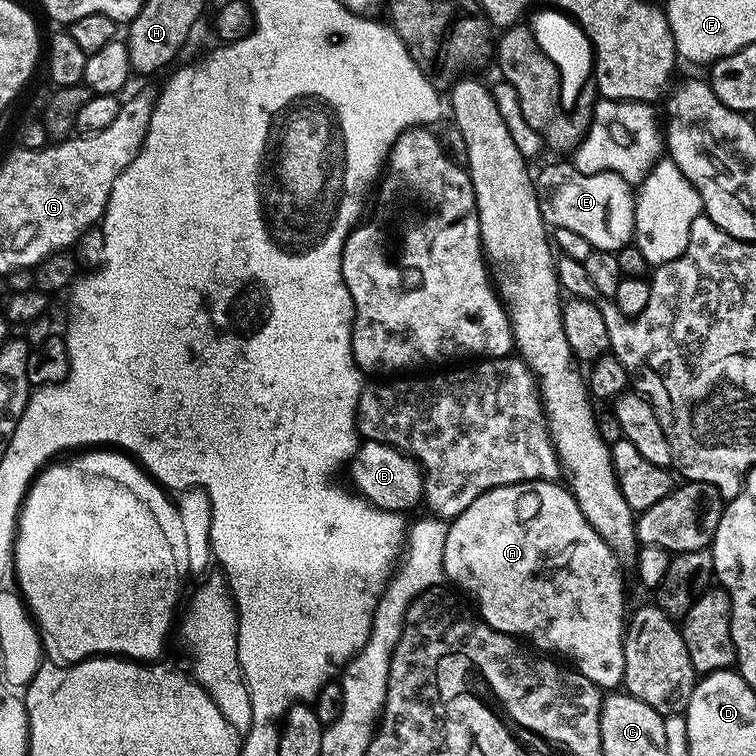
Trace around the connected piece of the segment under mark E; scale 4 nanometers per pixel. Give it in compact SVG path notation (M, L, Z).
M575 163L548 164L534 176L538 210L542 210L545 225L562 230L574 230L590 242L598 252L615 252L633 243L636 234L636 197L633 185L618 174L599 172L582 174Z

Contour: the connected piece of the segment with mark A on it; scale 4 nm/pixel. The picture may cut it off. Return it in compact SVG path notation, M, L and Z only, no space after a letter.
M528 492L528 508L516 508L516 512L528 512L528 516L496 516L496 512L488 512L488 516L484 516L484 508L480 508L480 504L472 504L467 512L452 517L446 534L445 577L449 581L453 580L462 591L469 592L476 599L476 604L480 607L478 609L480 619L485 620L494 630L505 632L508 636L523 638L533 649L541 653L555 654L557 657L565 656L560 658L575 662L581 674L590 678L590 682L594 682L601 690L619 689L624 682L624 633L626 631L624 576L620 573L622 562L616 557L613 548L600 537L598 530L594 530L594 526L586 522L582 510L576 512L579 506L575 498L568 500L568 516L552 516L552 496L544 496L544 500L540 500L540 516L536 516L536 500L532 500L532 496L536 496L536 492Z

